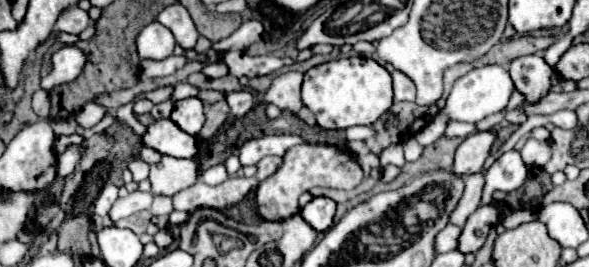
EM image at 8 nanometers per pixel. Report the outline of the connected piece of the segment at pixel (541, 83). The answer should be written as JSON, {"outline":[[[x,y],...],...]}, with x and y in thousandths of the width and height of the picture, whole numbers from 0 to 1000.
{"outline":[[[919,202],[885,210],[868,232],[864,285],[874,337],[891,360],[891,382],[915,382],[915,367],[935,337],[939,255],[922,225]]]}

